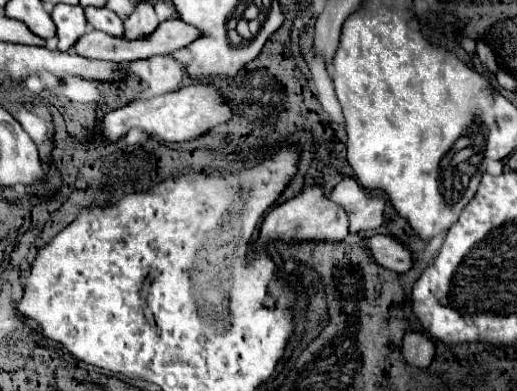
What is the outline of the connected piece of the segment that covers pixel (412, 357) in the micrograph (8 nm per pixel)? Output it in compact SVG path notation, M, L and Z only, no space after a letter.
M407 333L401 345L401 355L405 363L417 369L425 369L435 355L435 343L423 335L425 333Z

